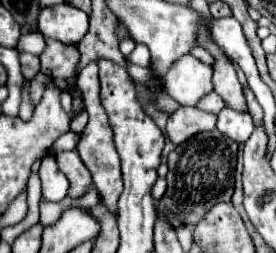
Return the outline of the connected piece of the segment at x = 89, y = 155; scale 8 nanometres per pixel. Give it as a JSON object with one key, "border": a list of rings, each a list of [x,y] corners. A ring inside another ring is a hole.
{"border":[[[91,60],[77,76],[77,88],[81,90],[83,94],[83,102],[85,102],[85,108],[89,112],[89,122],[81,134],[81,140],[77,144],[77,152],[81,154],[81,160],[83,164],[89,168],[91,176],[93,176],[93,184],[95,188],[101,192],[103,196],[103,204],[115,212],[115,206],[117,206],[117,198],[121,194],[121,172],[119,172],[119,154],[113,146],[113,138],[111,138],[111,128],[107,126],[107,114],[101,106],[101,100],[99,100],[99,78],[97,78],[97,62]]]}

